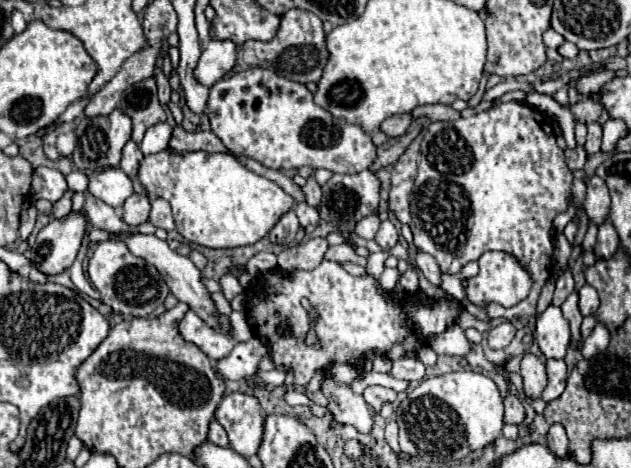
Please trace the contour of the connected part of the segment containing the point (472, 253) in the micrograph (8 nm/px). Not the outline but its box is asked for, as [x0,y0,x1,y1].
[410,102,572,318]

